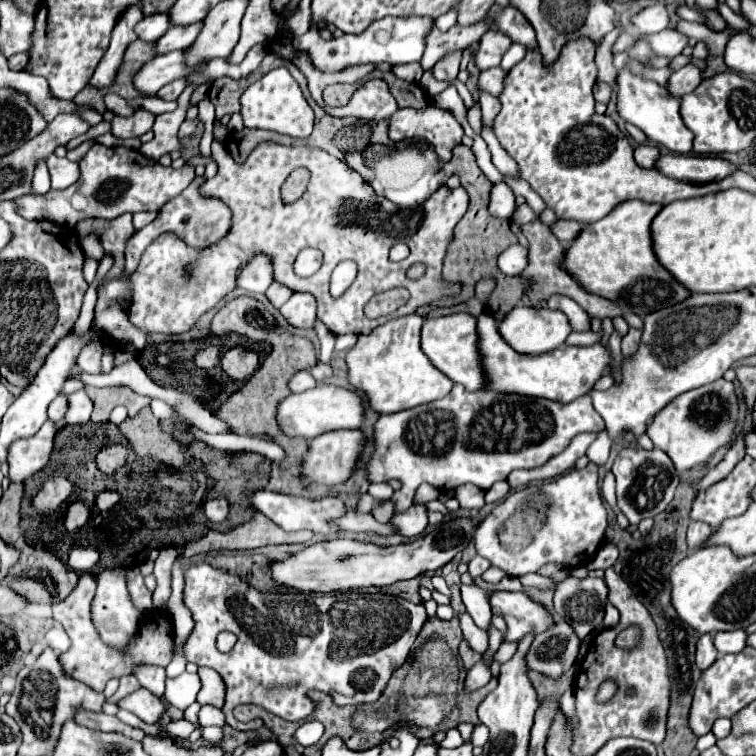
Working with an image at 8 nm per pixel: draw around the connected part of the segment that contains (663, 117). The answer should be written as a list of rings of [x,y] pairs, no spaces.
[[[624,68],[618,76],[616,92],[618,92],[618,114],[626,122],[638,126],[648,136],[650,142],[666,146],[668,150],[672,150],[676,154],[692,152],[692,132],[684,126],[682,116],[678,112],[680,110],[680,100],[670,96],[664,90],[664,86],[654,84],[652,80],[638,78],[628,68]]]

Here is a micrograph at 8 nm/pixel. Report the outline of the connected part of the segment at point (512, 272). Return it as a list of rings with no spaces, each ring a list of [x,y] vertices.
[[[512,244],[498,256],[498,268],[506,276],[518,276],[522,268],[526,268],[526,246],[522,244]]]

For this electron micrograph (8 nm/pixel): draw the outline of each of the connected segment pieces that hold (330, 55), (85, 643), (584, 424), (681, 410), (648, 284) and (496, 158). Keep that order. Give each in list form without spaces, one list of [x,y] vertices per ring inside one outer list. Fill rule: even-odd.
[[[386,16],[378,22],[374,22],[366,32],[362,34],[344,34],[342,38],[324,40],[320,38],[318,30],[308,30],[304,36],[296,38],[296,48],[302,48],[310,54],[316,68],[328,72],[328,68],[346,68],[352,64],[376,64],[376,62],[388,62],[388,64],[408,64],[408,62],[420,62],[422,52],[426,48],[426,36],[430,34],[434,26],[434,20],[430,16]]]
[[[86,572],[80,576],[78,588],[74,588],[74,592],[66,600],[54,604],[52,608],[54,608],[54,620],[58,620],[64,626],[64,630],[72,640],[70,648],[58,656],[62,670],[70,678],[90,686],[94,692],[102,692],[110,678],[114,676],[120,678],[126,674],[126,668],[122,668],[122,664],[126,664],[124,660],[126,656],[122,656],[122,652],[114,652],[112,648],[106,648],[106,644],[98,640],[98,632],[94,632],[94,624],[90,620],[90,600],[94,598],[94,588],[96,588],[96,576]]]
[[[454,384],[442,400],[380,416],[374,424],[374,452],[364,470],[370,482],[392,478],[402,482],[402,488],[392,496],[396,512],[402,512],[412,506],[414,492],[422,482],[428,482],[440,492],[456,490],[462,484],[488,490],[494,482],[506,480],[516,468],[538,468],[546,464],[574,436],[600,430],[604,430],[604,420],[594,412],[588,396],[558,404],[530,396],[482,390],[466,392],[460,384]]]
[[[720,378],[698,390],[680,394],[670,404],[666,404],[658,412],[658,416],[654,416],[652,422],[646,426],[646,434],[656,448],[664,450],[672,458],[678,472],[686,472],[690,468],[702,466],[710,458],[710,454],[714,454],[720,446],[728,444],[740,424],[742,414],[738,408],[734,386],[732,382]]]
[[[628,200],[618,204],[608,216],[594,224],[586,224],[574,238],[572,246],[566,250],[562,268],[586,290],[598,294],[610,302],[628,308],[640,318],[654,310],[682,302],[690,294],[682,284],[678,284],[656,260],[650,240],[650,224],[654,216],[662,210],[660,204],[648,204],[638,200]]]
[[[484,126],[484,128],[482,128],[482,138],[486,140],[486,144],[488,144],[490,152],[492,152],[492,162],[494,162],[494,166],[496,166],[502,174],[518,176],[518,168],[516,168],[514,160],[504,152],[504,148],[502,148],[502,146],[500,146],[500,142],[496,140],[494,132],[492,132],[492,130],[488,130],[488,128]]]

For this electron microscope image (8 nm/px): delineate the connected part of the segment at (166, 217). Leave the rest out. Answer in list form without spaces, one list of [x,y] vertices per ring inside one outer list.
[[[200,176],[192,182],[192,186],[186,188],[186,192],[182,192],[180,196],[172,198],[168,204],[162,206],[162,210],[158,212],[156,220],[150,222],[148,226],[144,226],[142,230],[136,230],[128,244],[126,244],[126,274],[132,276],[134,268],[138,266],[138,260],[140,260],[140,254],[144,252],[144,248],[150,246],[152,240],[156,240],[160,234],[164,232],[172,232],[176,234],[178,238],[182,238],[190,248],[194,250],[202,250],[202,248],[208,248],[210,244],[214,244],[214,240],[220,240],[226,230],[230,228],[230,208],[226,208],[226,204],[222,204],[220,200],[214,200],[214,198],[204,198],[200,196],[198,188],[202,186],[206,178]]]

